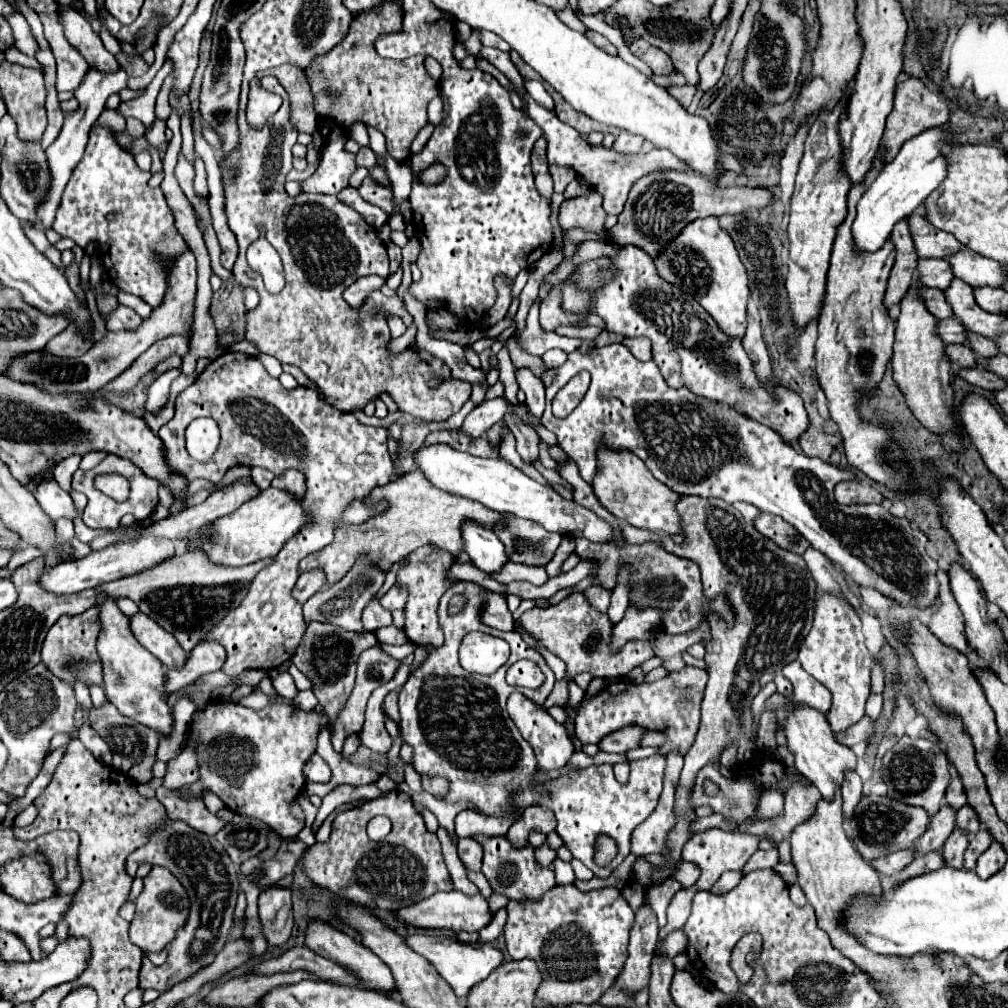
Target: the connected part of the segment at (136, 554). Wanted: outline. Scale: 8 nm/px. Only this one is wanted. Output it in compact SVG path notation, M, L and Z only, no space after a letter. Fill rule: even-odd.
M142 536L140 540L136 540L134 544L120 544L120 546L108 546L100 552L90 552L88 556L76 560L76 562L60 562L52 568L44 568L40 572L38 584L42 586L42 590L52 592L52 594L74 594L86 588L94 588L118 578L124 578L128 574L136 574L148 566L154 566L156 562L162 562L164 558L170 558L176 552L174 544L162 538L154 538L154 536Z

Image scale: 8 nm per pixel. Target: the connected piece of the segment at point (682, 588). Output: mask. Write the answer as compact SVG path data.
M576 536L576 554L580 558L590 558L590 560L600 562L596 576L600 578L600 586L604 586L604 588L614 588L618 564L628 562L630 572L632 572L630 600L638 608L644 608L644 606L662 608L664 610L664 630L668 634L686 634L686 632L700 628L700 624L704 622L708 612L720 614L720 618L728 620L730 624L734 622L734 610L730 607L724 594L718 594L716 598L708 598L704 594L704 588L700 582L700 568L696 566L696 562L666 552L664 546L658 542L644 542L640 546L626 544L624 548L616 548L612 544L598 544L598 542L590 542L586 538Z

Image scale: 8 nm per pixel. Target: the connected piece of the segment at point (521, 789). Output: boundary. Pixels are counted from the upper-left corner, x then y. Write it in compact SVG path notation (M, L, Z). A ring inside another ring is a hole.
M456 580L446 594L440 598L438 606L438 622L446 636L442 648L430 648L426 660L410 672L406 684L398 692L398 712L400 712L400 732L402 740L414 748L412 766L420 776L440 776L448 780L448 794L442 796L444 802L470 802L476 806L476 812L484 816L502 818L506 814L514 816L514 822L522 818L526 804L542 806L554 812L558 822L558 836L562 838L564 846L572 852L572 856L584 862L596 878L608 878L614 868L630 854L630 834L632 830L642 824L656 808L658 798L664 786L664 772L666 772L666 756L656 752L642 760L630 762L630 780L622 786L612 772L610 764L598 764L588 768L570 768L566 774L546 780L544 784L534 782L538 774L536 754L532 746L522 738L516 724L510 720L506 710L506 700L518 688L506 684L504 674L506 670L522 658L534 660L540 670L544 672L544 684L536 690L522 688L522 692L544 704L548 692L552 690L556 678L552 670L546 666L544 658L530 648L520 634L514 632L500 632L482 622L482 610L486 596L490 592L466 580ZM454 594L464 594L468 606L456 614L448 616L448 602ZM480 630L490 636L498 636L510 644L510 658L508 662L490 676L470 674L462 670L458 662L458 646L462 638L472 632ZM604 832L618 842L618 856L610 866L598 868L594 866L594 838Z

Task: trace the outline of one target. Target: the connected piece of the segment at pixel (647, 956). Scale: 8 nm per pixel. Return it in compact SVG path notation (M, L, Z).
M642 906L636 912L636 922L630 932L630 956L624 964L624 970L616 984L626 992L630 998L634 998L636 992L644 990L650 980L650 962L652 954L656 952L658 944L658 924L656 916L650 908Z

